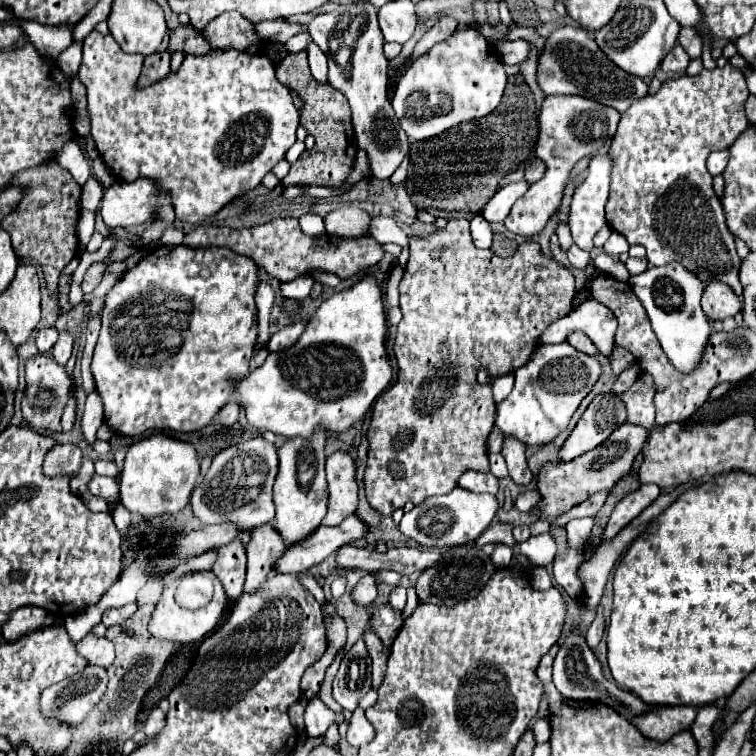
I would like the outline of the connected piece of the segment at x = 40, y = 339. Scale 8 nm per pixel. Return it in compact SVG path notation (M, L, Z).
M41 328L41 330L37 332L35 344L37 344L39 352L43 352L43 354L49 354L55 342L57 342L57 330L55 330L55 328Z

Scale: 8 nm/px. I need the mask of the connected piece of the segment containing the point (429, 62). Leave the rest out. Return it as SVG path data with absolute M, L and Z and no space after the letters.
M455 30L447 40L437 42L429 52L419 56L417 60L411 62L411 66L403 72L399 78L395 92L393 92L393 108L397 118L401 120L403 130L411 140L427 140L431 136L437 136L461 122L473 120L473 118L483 118L489 112L497 108L501 102L503 90L505 90L505 80L507 74L503 70L503 62L495 54L493 46L475 30Z

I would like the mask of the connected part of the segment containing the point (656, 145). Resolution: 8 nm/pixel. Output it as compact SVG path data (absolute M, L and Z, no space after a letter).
M727 64L725 68L703 70L699 76L671 78L661 84L659 92L633 102L627 112L621 114L619 128L615 132L609 154L615 160L611 172L611 192L605 206L607 224L623 234L629 244L641 244L647 248L647 258L653 266L667 262L681 262L687 270L699 274L703 282L719 280L733 288L741 298L743 288L739 284L739 256L735 252L733 234L723 222L723 208L713 190L713 178L707 172L707 156L719 148L729 148L739 134L749 126L745 118L745 100L749 96L745 76L741 70Z

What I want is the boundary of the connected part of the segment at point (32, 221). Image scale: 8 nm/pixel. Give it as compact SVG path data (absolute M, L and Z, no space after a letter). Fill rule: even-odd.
M47 162L47 166L41 164L31 170L23 170L9 184L21 186L25 196L17 210L1 220L1 226L9 232L11 242L17 246L17 254L27 262L37 262L43 268L47 288L57 292L59 274L73 260L77 250L75 222L79 220L81 186L57 162Z

